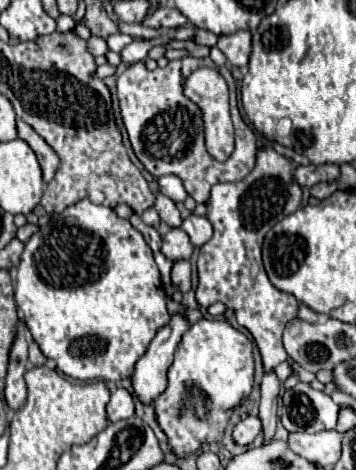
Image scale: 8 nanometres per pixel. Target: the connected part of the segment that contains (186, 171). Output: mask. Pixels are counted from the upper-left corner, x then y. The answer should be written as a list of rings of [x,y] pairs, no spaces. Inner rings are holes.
[[[183,58],[171,60],[165,68],[157,68],[149,72],[143,62],[129,66],[123,74],[117,76],[117,94],[123,124],[127,128],[129,140],[137,158],[153,176],[175,174],[183,180],[185,190],[197,204],[205,204],[209,200],[211,186],[217,182],[239,182],[243,180],[257,162],[257,136],[255,132],[241,120],[235,100],[235,82],[227,66],[217,66],[211,58]],[[199,66],[215,68],[229,84],[231,92],[231,116],[235,126],[235,152],[231,154],[229,162],[213,160],[203,142],[203,122],[199,108],[183,96],[183,82]]]

